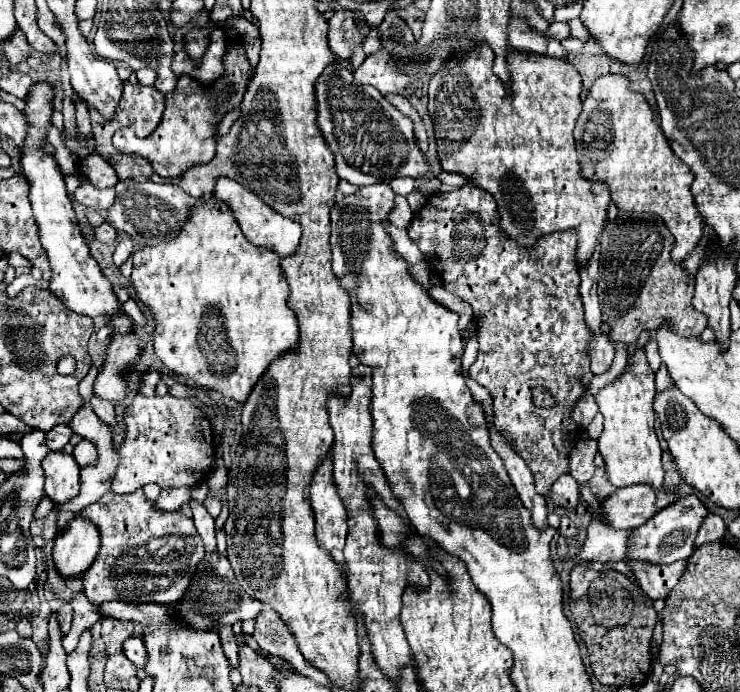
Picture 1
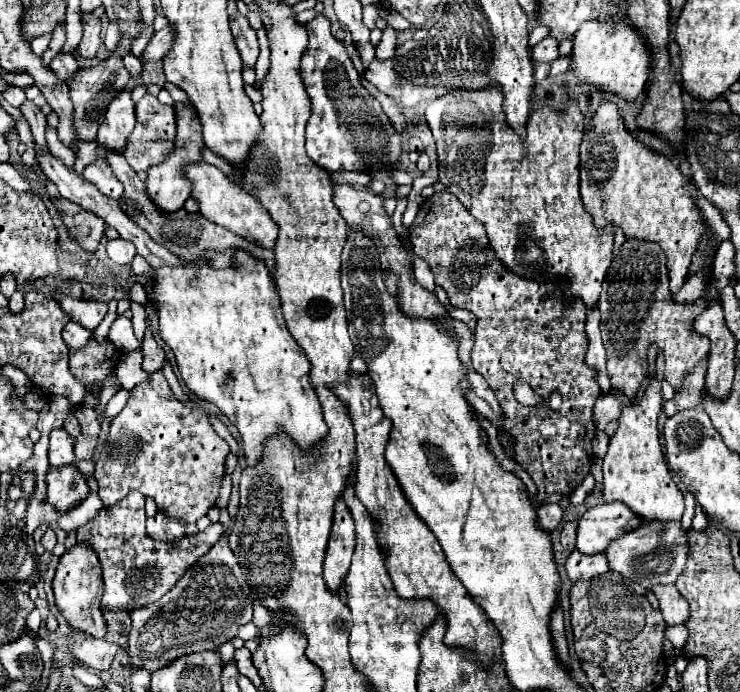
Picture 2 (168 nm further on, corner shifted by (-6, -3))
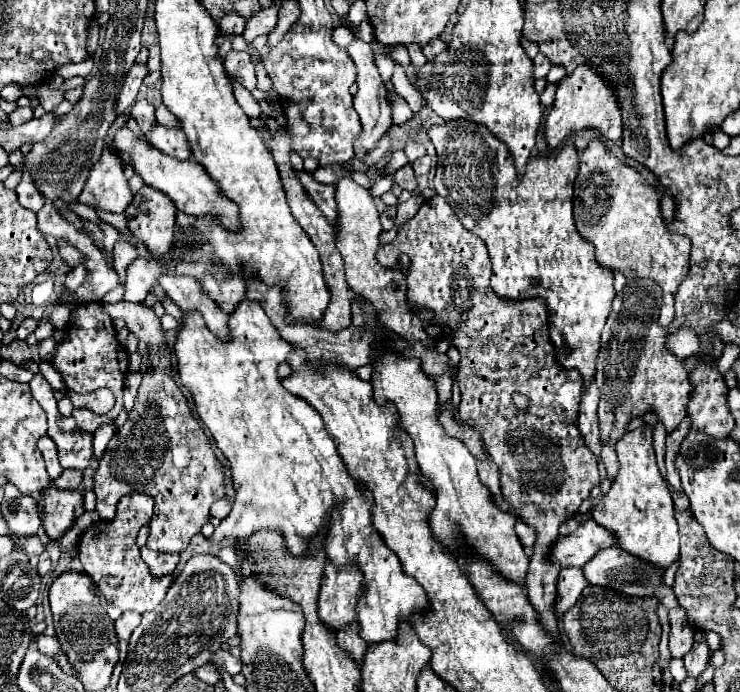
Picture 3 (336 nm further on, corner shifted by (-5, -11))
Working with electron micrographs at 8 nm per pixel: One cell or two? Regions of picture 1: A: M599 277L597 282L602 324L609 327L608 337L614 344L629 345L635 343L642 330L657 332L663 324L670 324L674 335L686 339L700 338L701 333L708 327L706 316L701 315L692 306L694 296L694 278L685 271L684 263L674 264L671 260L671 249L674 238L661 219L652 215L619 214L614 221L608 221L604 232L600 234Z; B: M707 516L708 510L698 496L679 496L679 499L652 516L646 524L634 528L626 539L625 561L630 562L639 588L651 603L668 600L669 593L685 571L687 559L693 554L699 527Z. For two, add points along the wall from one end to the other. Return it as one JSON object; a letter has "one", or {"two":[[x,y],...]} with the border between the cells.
{"A":"one","B":{"two":[[686,561],[668,564],[630,562]]}}

